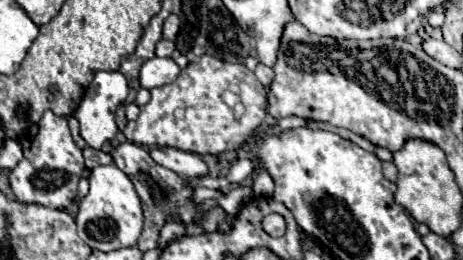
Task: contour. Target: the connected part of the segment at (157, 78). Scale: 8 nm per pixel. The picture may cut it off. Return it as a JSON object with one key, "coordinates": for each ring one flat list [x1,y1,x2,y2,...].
{"coordinates":[[150,58,148,62,144,62,144,66,140,68,140,84,146,90,170,84,178,78,180,68,172,58]]}

